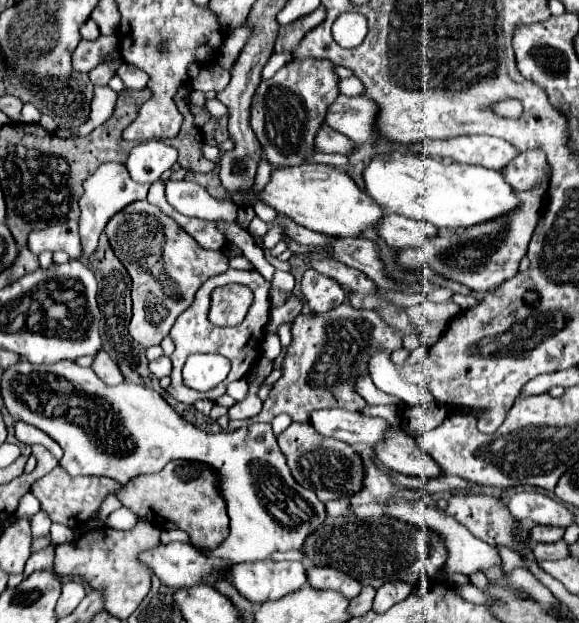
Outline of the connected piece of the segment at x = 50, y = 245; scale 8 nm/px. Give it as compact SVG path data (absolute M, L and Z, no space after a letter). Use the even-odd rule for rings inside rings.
M63 221L41 231L31 231L27 247L39 255L41 251L65 251L73 259L81 255L81 243L77 235L77 221Z

